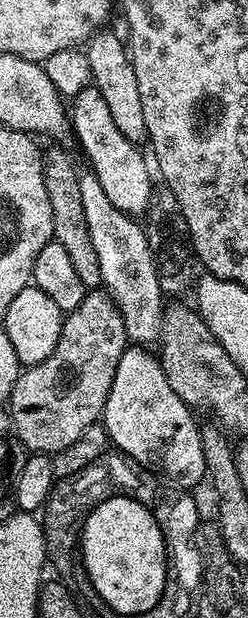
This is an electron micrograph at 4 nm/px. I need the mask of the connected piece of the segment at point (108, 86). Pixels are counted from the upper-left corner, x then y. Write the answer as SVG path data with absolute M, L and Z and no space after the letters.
M97 30L86 44L90 71L94 85L102 93L102 98L114 116L114 125L118 125L124 137L140 145L147 140L148 134L146 133L146 116L142 114L142 97L138 94L138 73L132 64L132 57L125 40L123 43L114 32L108 30Z

